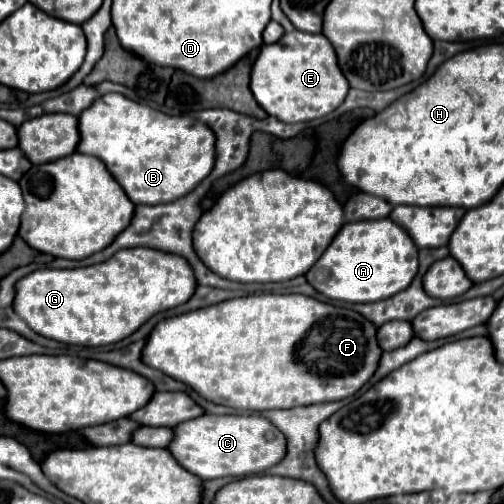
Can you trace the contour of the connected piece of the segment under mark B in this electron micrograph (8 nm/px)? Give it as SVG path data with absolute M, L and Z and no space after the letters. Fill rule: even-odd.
M119 93L99 97L79 115L79 153L99 157L129 199L139 203L167 203L191 193L215 165L215 133L209 125L187 117L167 115L135 103Z

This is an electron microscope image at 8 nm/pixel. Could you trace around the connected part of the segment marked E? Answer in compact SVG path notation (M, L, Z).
M291 31L277 43L261 47L251 73L251 91L269 115L283 123L299 123L335 111L347 97L349 83L341 73L335 49L325 35Z

